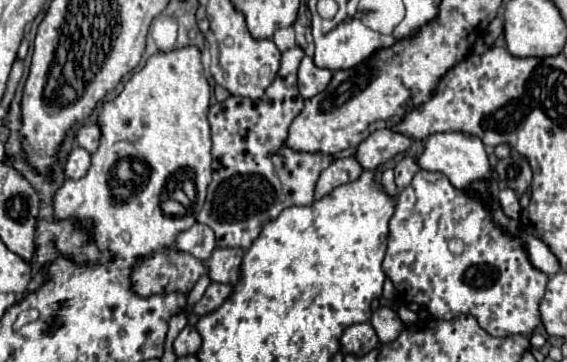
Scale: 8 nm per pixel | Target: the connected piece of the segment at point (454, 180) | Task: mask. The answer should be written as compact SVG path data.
M439 132L431 134L425 140L425 148L421 156L417 158L417 164L421 170L427 172L441 172L445 174L455 188L465 188L477 178L489 176L489 158L485 152L485 146L479 138L463 132Z

